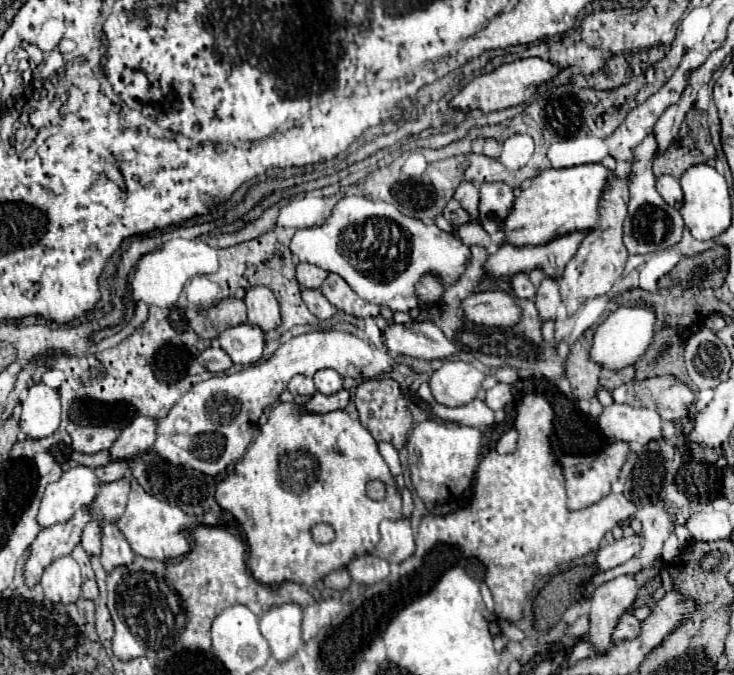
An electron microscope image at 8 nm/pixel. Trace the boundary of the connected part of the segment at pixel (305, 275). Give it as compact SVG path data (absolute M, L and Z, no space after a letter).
M298 264L296 266L296 278L298 278L302 288L316 290L316 288L322 286L326 276L328 276L328 272L318 268L318 266L312 266L312 264Z

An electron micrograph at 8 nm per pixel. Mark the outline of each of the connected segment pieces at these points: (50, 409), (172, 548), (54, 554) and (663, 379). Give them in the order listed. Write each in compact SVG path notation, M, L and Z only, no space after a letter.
M42 382L32 386L22 400L20 430L30 440L50 436L60 424L60 396Z
M132 480L128 494L128 508L118 518L118 530L124 534L132 550L144 558L152 560L168 560L178 558L190 552L192 548L192 530L200 526L204 516L188 514L180 506L172 506L168 502L160 502L144 492L144 488Z
M82 508L68 522L40 530L40 534L30 546L30 556L24 562L24 578L28 588L40 582L44 568L48 568L54 560L68 556L74 546L80 544L80 534L88 522L90 516L86 516L86 508Z
M656 376L642 382L622 384L614 390L614 402L630 406L646 406L656 410L664 420L688 418L694 404L694 390L690 390L676 376Z

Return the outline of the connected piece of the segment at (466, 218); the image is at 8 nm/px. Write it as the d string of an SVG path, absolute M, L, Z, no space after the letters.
M450 200L448 204L446 204L446 208L444 208L444 218L452 224L452 226L462 226L462 224L466 224L466 222L470 222L470 214L460 206L460 202L458 200Z

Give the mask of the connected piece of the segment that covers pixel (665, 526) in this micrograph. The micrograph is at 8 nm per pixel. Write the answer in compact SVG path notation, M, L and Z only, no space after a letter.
M642 506L642 508L638 508L636 518L642 522L644 548L640 550L638 556L634 556L626 564L620 564L614 570L606 570L606 572L600 572L598 576L594 576L594 580L588 584L588 588L584 592L586 598L592 594L592 590L598 584L608 582L612 578L618 578L622 574L638 574L640 570L652 568L656 564L656 560L660 558L662 544L670 536L670 518L668 518L668 512L664 508L658 508L658 506Z

